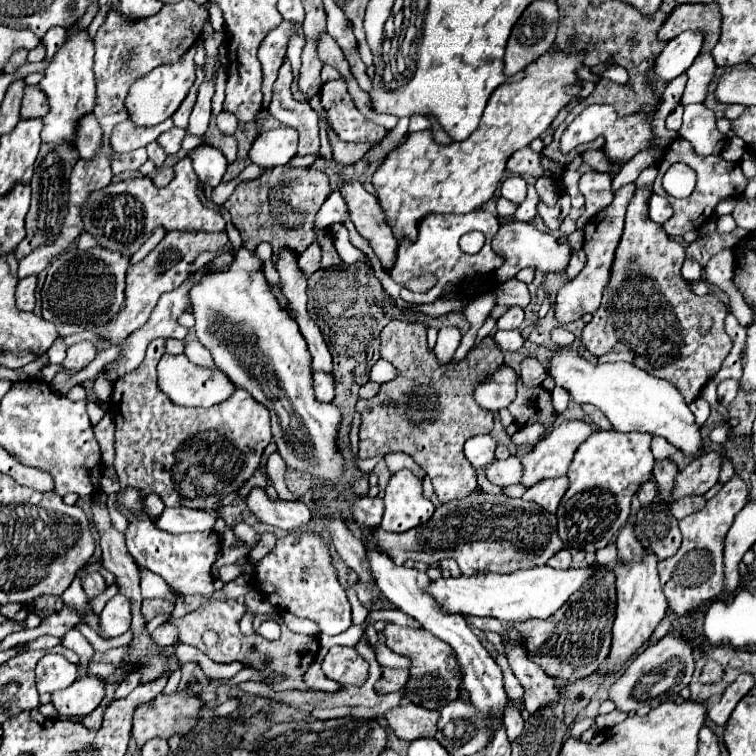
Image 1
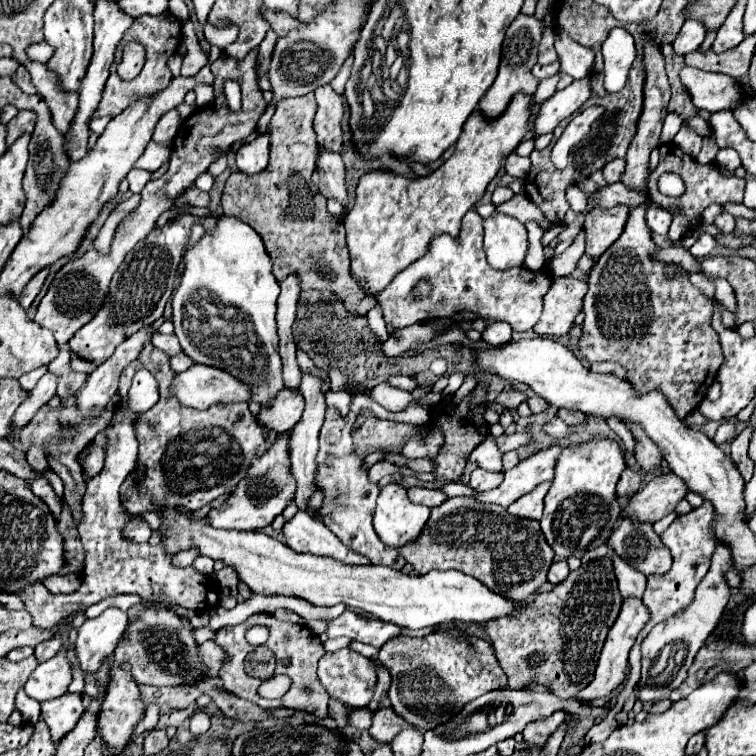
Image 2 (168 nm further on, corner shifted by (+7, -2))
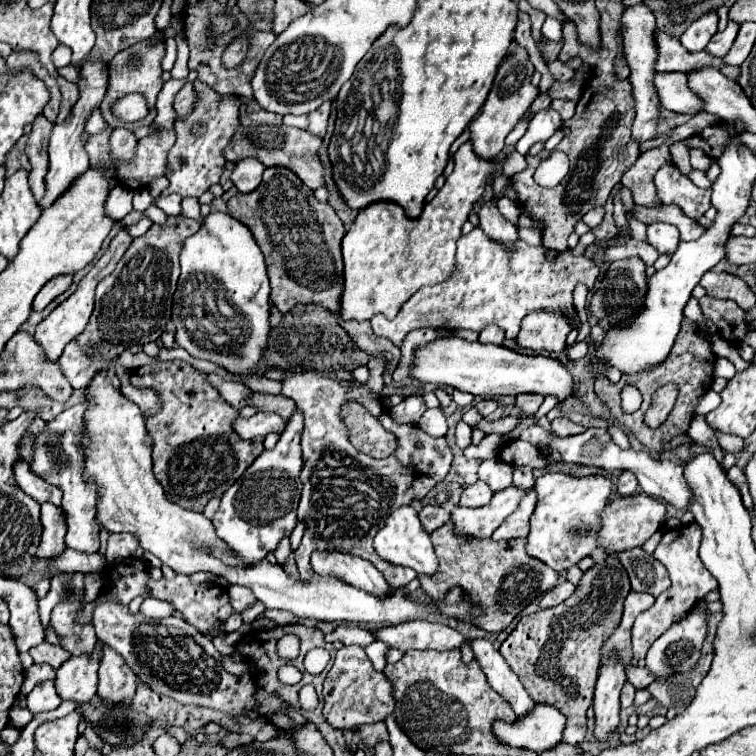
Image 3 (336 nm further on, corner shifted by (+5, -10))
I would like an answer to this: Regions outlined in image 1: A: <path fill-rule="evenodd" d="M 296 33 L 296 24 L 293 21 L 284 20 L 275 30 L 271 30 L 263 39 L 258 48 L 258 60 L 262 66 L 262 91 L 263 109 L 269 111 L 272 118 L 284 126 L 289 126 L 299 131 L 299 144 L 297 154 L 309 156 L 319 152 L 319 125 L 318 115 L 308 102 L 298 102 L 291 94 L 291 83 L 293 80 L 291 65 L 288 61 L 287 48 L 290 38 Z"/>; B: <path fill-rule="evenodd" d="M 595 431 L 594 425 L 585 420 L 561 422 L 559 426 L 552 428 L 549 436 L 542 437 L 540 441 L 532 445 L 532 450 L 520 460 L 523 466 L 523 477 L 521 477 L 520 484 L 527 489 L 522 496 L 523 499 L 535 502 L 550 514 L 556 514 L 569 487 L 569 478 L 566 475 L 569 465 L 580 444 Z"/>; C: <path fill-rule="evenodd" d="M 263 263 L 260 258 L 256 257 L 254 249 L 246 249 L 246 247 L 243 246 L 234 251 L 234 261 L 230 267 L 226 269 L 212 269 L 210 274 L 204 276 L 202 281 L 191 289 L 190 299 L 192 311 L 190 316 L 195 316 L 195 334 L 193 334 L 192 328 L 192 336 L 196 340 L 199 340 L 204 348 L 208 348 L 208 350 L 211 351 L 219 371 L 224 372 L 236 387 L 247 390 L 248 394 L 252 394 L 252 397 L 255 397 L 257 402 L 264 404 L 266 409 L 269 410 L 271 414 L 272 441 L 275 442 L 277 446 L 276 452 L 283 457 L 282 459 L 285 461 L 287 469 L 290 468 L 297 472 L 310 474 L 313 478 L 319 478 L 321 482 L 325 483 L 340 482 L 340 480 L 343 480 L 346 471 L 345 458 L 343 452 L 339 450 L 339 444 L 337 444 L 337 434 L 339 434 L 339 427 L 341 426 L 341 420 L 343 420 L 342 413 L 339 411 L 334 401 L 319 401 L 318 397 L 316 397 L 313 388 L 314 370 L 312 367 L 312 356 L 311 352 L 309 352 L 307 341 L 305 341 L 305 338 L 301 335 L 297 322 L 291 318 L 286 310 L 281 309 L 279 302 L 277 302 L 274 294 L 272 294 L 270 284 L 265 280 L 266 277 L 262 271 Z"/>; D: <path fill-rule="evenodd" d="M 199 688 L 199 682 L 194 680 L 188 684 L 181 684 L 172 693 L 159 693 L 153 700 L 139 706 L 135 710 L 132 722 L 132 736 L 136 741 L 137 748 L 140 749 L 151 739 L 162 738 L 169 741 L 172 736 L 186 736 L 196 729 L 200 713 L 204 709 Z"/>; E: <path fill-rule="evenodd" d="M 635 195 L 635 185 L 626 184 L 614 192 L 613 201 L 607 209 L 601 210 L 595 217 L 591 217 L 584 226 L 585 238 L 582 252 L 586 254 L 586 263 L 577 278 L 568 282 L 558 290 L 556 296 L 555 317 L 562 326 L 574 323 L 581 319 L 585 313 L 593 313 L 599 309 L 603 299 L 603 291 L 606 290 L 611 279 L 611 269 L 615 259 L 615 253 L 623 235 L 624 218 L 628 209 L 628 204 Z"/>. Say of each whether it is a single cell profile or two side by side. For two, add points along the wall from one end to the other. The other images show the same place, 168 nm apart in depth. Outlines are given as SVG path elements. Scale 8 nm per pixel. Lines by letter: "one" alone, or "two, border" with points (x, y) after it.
A: two, border (285, 56), (272, 84), (271, 99), (266, 108)
B: two, border (565, 475), (541, 479), (527, 489)
C: one
D: one
E: one

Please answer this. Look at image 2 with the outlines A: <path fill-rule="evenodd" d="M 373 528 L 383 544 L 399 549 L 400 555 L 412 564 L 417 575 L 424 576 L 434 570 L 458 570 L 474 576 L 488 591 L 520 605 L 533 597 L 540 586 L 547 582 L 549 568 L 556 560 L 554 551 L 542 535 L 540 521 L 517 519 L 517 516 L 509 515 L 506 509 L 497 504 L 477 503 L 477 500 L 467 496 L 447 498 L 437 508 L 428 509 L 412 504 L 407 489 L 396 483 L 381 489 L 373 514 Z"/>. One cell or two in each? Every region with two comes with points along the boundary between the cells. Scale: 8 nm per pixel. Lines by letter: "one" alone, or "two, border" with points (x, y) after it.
A: two, border (431, 509), (427, 522), (418, 538), (414, 542), (404, 544), (398, 548)

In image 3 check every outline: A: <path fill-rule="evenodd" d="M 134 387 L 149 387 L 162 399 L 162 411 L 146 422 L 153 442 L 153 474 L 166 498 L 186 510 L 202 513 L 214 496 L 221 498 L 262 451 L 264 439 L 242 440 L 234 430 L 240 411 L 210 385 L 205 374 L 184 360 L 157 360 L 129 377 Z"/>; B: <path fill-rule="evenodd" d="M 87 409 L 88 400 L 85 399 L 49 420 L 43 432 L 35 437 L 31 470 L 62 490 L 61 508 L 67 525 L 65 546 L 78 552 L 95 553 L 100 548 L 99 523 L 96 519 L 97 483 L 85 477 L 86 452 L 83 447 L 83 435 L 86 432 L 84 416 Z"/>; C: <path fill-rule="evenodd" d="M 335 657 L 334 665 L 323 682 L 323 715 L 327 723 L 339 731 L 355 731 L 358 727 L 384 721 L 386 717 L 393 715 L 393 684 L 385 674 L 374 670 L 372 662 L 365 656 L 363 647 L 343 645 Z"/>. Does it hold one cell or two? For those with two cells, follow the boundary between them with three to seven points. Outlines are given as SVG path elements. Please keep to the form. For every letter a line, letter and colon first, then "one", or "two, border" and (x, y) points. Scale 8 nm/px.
A: one
B: one
C: one

